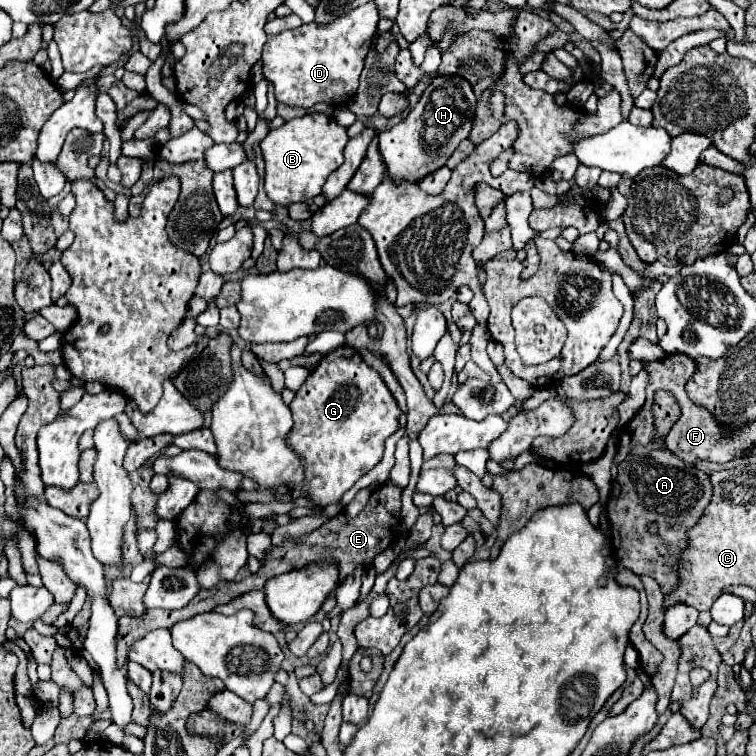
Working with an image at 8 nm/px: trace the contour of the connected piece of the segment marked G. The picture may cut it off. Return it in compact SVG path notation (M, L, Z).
M348 345L324 355L316 373L310 373L296 391L290 411L294 427L288 441L304 459L304 497L320 507L338 503L360 477L374 469L384 455L384 441L400 427L396 399L382 377Z

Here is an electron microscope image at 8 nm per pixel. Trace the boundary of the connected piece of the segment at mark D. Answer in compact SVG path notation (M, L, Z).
M368 1L366 5L354 9L350 15L338 17L336 21L328 25L300 25L298 29L284 31L276 37L270 37L268 43L264 45L262 51L262 61L264 61L264 77L274 83L276 89L276 99L286 105L298 105L298 107L312 107L318 101L330 103L330 105L342 105L346 103L358 89L358 77L364 67L364 57L368 53L368 41L376 33L378 27L378 7L374 1Z

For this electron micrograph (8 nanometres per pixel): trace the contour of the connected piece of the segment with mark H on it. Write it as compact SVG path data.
M436 75L412 111L396 127L378 133L380 153L388 167L388 177L394 181L406 179L416 183L426 173L446 165L454 149L470 135L476 105L478 97L464 77Z

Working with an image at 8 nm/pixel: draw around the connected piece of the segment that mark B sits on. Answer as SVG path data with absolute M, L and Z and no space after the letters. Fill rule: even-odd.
M310 113L292 121L286 121L282 127L272 129L268 137L260 143L266 175L264 175L264 189L274 203L292 205L304 203L322 193L322 185L326 177L336 171L344 161L344 147L350 141L346 127L338 125L334 117L324 113Z

